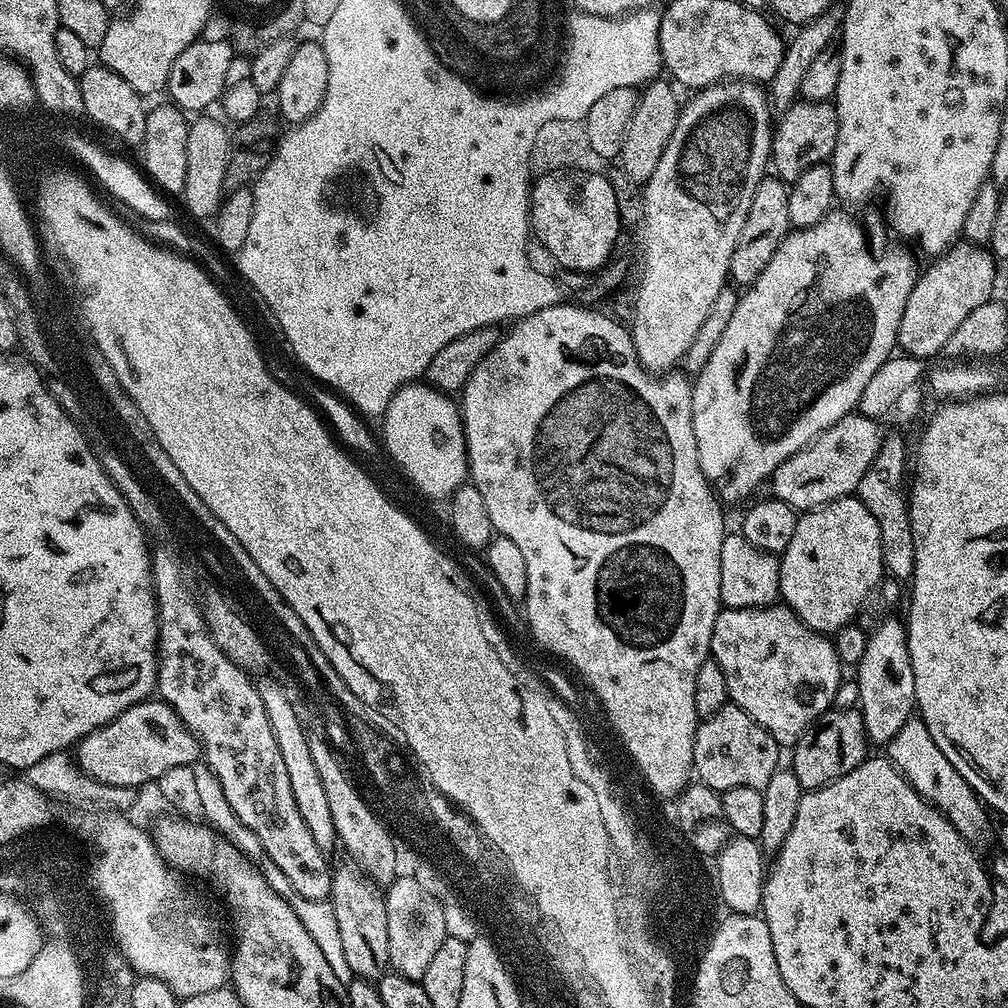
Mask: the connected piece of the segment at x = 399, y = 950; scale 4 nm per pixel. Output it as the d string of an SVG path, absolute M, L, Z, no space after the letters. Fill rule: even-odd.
M400 874L384 892L386 902L386 938L390 941L391 971L419 982L426 974L438 946L450 935L444 911L422 890L412 874Z

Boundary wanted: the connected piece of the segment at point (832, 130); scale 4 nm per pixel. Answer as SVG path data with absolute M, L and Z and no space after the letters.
M797 99L775 123L772 133L771 171L785 182L795 182L802 178L802 174L806 174L806 170L810 170L810 166L828 164L834 154L839 129L835 103Z

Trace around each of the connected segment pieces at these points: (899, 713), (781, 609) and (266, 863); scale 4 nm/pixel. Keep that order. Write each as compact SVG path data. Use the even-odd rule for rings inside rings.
M889 618L868 632L862 662L854 665L854 679L858 686L859 710L864 729L873 745L886 746L902 730L902 726L916 712L914 674L910 666L908 630L903 619Z
M780 602L769 604L766 608L724 608L716 616L716 621L714 622L710 656L711 659L716 660L718 666L721 667L722 674L725 675L729 701L736 704L742 710L746 710L746 714L750 714L750 718L754 718L754 722L758 722L758 726L765 728L774 738L774 742L778 742L782 746L796 745L802 738L804 731L807 730L822 713L829 711L829 709L833 707L834 696L842 681L842 674L840 674L842 665L836 653L835 643L833 643L827 635L807 628L787 606Z
M203 762L197 763L194 767L194 782L197 783L198 795L201 798L204 810L203 817L207 823L215 828L225 840L233 844L247 860L252 861L272 889L282 898L286 898L286 902L290 902L294 914L298 914L302 926L306 926L306 930L310 930L310 938L314 938L314 942L318 942L322 954L326 957L326 962L330 962L330 970L334 970L334 978L345 982L351 981L353 974L349 963L346 962L346 953L342 950L342 938L338 935L338 921L334 919L332 903L328 900L302 898L302 894L298 894L294 890L294 886L290 886L286 874L282 874L282 870L278 870L278 866L274 866L274 858L270 858L270 854L266 854L266 850L262 850L262 841L259 840L258 834L254 834L254 830L250 830L243 824L242 818L238 818L238 814L234 814L230 802L226 802L226 793L222 790L222 782L218 782L214 770L210 770L207 764Z

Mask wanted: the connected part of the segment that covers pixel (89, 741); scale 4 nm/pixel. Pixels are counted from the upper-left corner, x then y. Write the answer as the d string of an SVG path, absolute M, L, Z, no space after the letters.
M149 698L140 704L130 706L118 718L111 720L106 726L86 734L74 748L77 764L90 778L98 778L98 782L110 782L112 786L126 786L139 789L140 784L159 781L166 770L174 770L174 766L195 765L202 756L202 745L196 738L196 733L191 732L182 722L182 718L170 705L159 698Z

